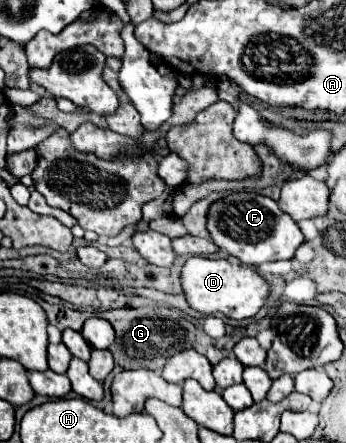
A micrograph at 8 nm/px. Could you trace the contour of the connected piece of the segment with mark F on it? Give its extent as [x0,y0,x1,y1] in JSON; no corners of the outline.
[207,193,305,265]

